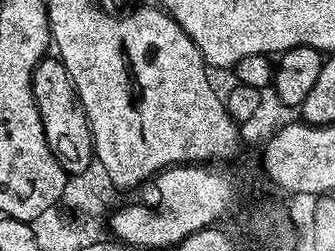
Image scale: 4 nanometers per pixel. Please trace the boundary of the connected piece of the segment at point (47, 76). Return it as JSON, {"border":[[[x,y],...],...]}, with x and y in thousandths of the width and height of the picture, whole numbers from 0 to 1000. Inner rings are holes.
{"border":[[[134,231],[113,247],[96,299],[96,371],[113,422],[113,454],[125,470],[137,566],[161,629],[173,629],[185,677],[200,685],[206,705],[254,697],[260,669],[281,653],[275,522],[221,327],[179,235]]]}

